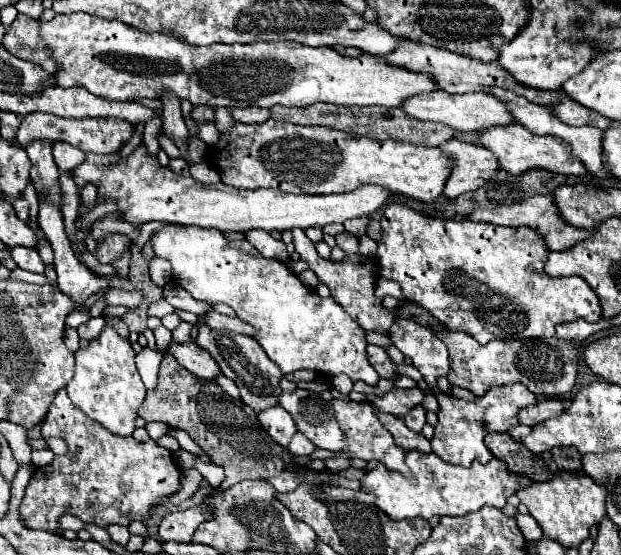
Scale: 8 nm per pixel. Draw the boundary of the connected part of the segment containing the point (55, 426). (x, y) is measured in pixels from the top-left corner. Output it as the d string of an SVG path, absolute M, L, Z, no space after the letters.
M66 389L56 393L48 409L42 437L50 435L62 437L68 443L68 451L54 457L46 467L36 469L26 487L20 517L30 529L60 533L58 517L64 513L72 513L84 523L96 523L100 527L110 523L128 525L134 519L146 519L150 507L180 489L180 467L174 463L174 455L168 449L152 439L140 443L132 435L120 437L110 433L74 407Z

